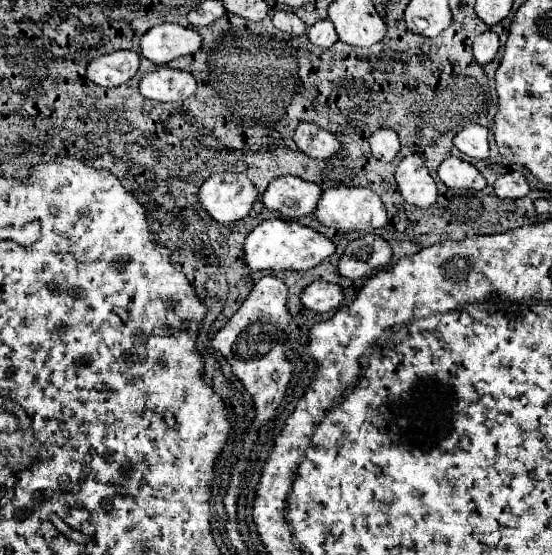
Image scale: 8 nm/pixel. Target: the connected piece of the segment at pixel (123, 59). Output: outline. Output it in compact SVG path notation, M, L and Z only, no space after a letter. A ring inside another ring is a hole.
M116 50L112 54L104 54L94 58L88 64L86 76L98 86L112 88L128 82L138 72L140 58L132 50Z

